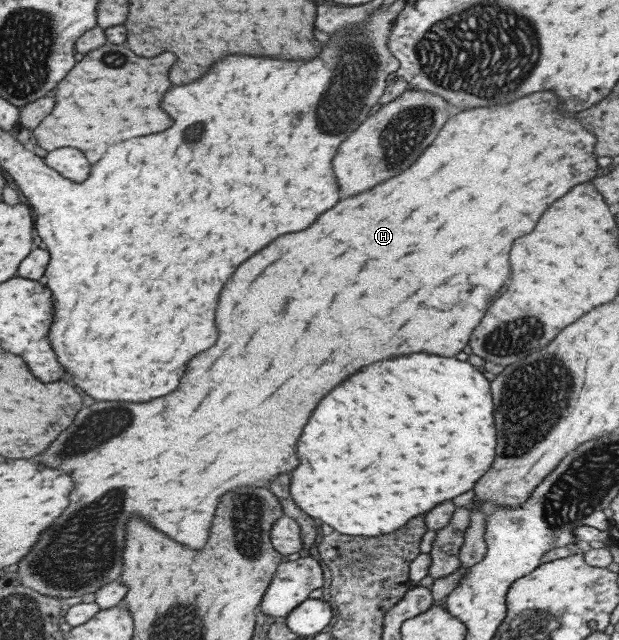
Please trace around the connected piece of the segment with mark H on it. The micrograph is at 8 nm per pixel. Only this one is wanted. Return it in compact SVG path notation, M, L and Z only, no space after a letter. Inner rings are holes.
M544 90L538 94L528 94L526 98L518 98L506 104L504 108L482 106L482 108L462 110L454 114L444 123L442 130L438 130L434 142L406 170L402 170L402 174L396 174L390 180L380 182L380 186L374 186L362 194L356 194L354 198L338 200L330 210L326 210L320 216L320 220L316 218L306 230L274 238L270 246L264 246L262 250L258 250L258 254L242 262L238 270L234 270L234 276L226 282L226 286L222 286L222 292L218 298L216 344L210 350L196 354L194 360L186 364L184 376L180 378L180 384L174 392L166 394L162 400L154 398L150 402L96 402L92 406L86 406L78 412L78 418L74 418L74 426L70 426L70 430L64 430L64 434L56 438L54 446L38 458L38 462L50 468L62 470L64 474L70 474L70 478L74 478L74 494L70 494L70 510L66 510L66 514L62 514L62 518L58 518L58 522L54 522L54 526L48 528L48 532L44 532L42 540L34 546L30 556L26 556L24 562L20 564L20 570L17 573L20 575L22 584L46 596L62 599L82 596L86 592L94 593L107 582L119 581L126 514L138 514L168 538L192 550L200 550L206 542L210 520L220 494L238 486L266 486L276 474L288 472L298 464L294 442L298 440L300 436L298 432L306 424L308 414L314 410L318 400L328 392L328 386L334 388L346 376L354 374L362 366L372 364L376 360L388 360L392 356L402 356L412 352L430 352L436 356L454 356L456 352L460 352L466 346L472 328L484 316L488 308L486 304L490 304L496 298L496 292L506 284L510 276L508 250L512 240L520 238L522 234L528 234L534 228L540 214L546 210L546 206L558 200L562 194L566 194L570 186L589 182L600 173L593 153L595 136L584 130L582 126L578 126L578 122L570 114L558 112L560 102L556 100L558 98L554 98L554 94ZM274 266L278 268L274 276L282 276L282 278L272 278Z

